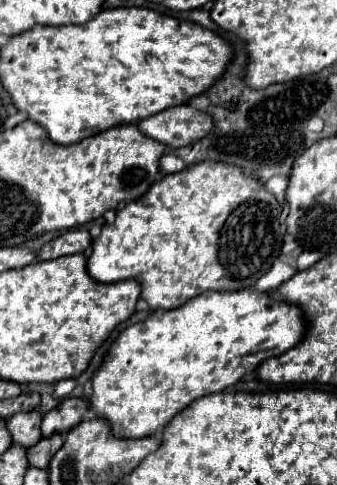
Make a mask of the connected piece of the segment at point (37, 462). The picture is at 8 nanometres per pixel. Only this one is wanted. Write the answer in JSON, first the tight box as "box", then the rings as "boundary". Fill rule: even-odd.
{"box":[27,434,63,468],"boundary":[[[55,434],[39,440],[35,446],[27,450],[29,464],[35,468],[47,468],[47,464],[51,462],[51,456],[61,448],[61,444],[63,444],[63,434]]]}

